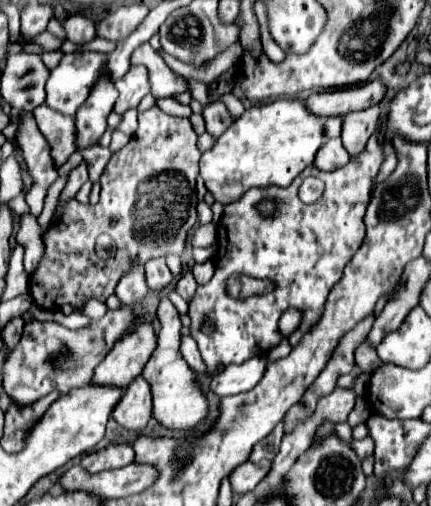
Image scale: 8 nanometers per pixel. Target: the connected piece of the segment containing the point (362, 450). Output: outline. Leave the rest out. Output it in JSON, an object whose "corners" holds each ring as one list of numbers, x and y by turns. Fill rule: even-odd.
{"corners":[[366,437,362,441,350,441,350,447,356,451,356,455,360,459,364,459,364,457,368,457,368,455,374,453,374,441,370,437]]}

